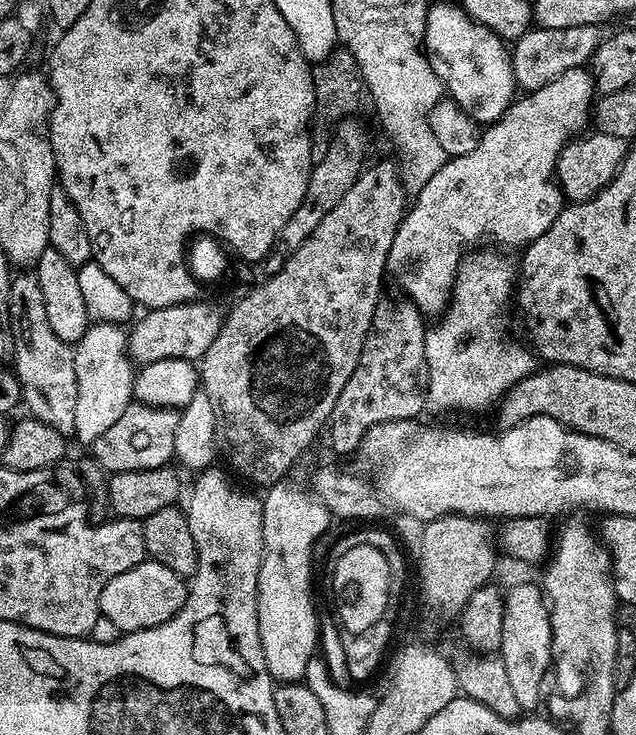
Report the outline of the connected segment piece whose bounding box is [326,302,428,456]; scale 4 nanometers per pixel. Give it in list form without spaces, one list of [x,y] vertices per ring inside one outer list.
[[[382,302],[376,307],[372,319],[372,331],[368,333],[364,349],[360,355],[360,364],[350,374],[350,382],[342,386],[342,394],[338,394],[338,402],[334,402],[332,419],[328,421],[326,436],[332,439],[332,448],[338,455],[344,456],[347,452],[355,453],[364,441],[364,435],[374,426],[382,422],[395,420],[415,420],[420,411],[428,404],[428,367],[426,366],[426,320],[425,313],[415,304],[388,304]]]

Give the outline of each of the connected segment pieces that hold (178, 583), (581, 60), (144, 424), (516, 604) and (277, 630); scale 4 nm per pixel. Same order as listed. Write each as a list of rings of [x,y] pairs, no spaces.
[[[145,558],[138,566],[106,582],[100,599],[100,614],[110,618],[121,634],[127,634],[153,628],[174,618],[174,614],[182,610],[187,597],[188,584],[185,577],[174,574],[170,566],[162,566],[157,560]]]
[[[594,24],[586,26],[570,26],[562,30],[533,26],[514,41],[511,49],[512,69],[517,85],[525,93],[546,86],[546,82],[554,82],[558,74],[566,74],[566,70],[585,67],[592,55],[598,50],[602,39],[601,29]]]
[[[133,402],[122,418],[90,445],[90,454],[109,474],[165,467],[174,457],[174,434],[178,431],[179,417],[180,412],[174,408],[152,408],[149,404]]]
[[[516,584],[512,589],[507,589],[502,618],[502,642],[498,653],[506,666],[506,674],[510,674],[514,694],[518,694],[518,702],[524,710],[532,710],[528,708],[541,703],[542,678],[553,667],[554,625],[545,593],[537,588],[532,584]]]
[[[285,478],[273,484],[263,493],[262,530],[264,531],[264,557],[258,570],[258,638],[262,638],[262,650],[266,658],[268,672],[276,682],[303,681],[308,663],[316,652],[316,608],[312,605],[312,551],[316,548],[316,539],[328,528],[330,514],[326,506],[316,499],[307,487],[291,484]]]

